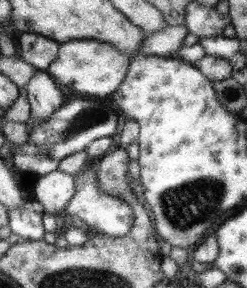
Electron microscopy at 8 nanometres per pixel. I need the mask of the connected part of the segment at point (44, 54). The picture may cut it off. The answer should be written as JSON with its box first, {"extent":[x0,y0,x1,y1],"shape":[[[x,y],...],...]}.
{"extent":[18,32,60,70],"shape":[[[22,32],[18,37],[18,55],[37,70],[48,69],[56,60],[60,44],[37,33]]]}

